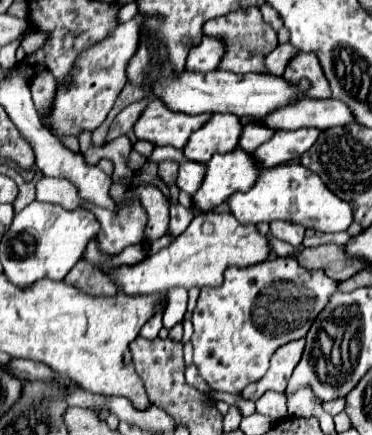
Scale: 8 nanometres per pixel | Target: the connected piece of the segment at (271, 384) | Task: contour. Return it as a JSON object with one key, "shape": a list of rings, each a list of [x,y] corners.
{"shape":[[[293,340],[285,346],[281,346],[273,356],[271,356],[271,368],[269,372],[255,384],[249,384],[245,388],[245,392],[241,392],[241,396],[245,400],[259,400],[265,392],[273,390],[273,392],[285,392],[289,376],[293,374],[293,368],[297,366],[297,362],[301,360],[301,352],[305,348],[305,340]]]}

